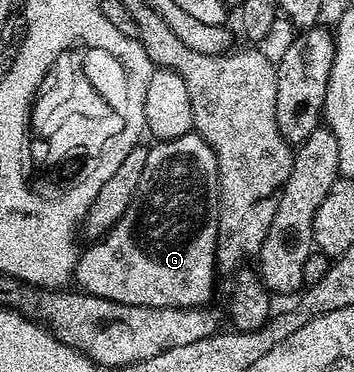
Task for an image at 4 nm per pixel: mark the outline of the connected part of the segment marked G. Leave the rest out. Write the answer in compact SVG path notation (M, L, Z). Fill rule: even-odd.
M190 133L183 137L157 141L149 147L147 165L143 165L143 177L137 182L137 192L133 194L131 205L123 217L102 238L90 242L89 248L80 252L77 267L72 278L76 286L86 295L97 295L101 299L114 299L120 303L143 305L144 307L203 307L213 295L213 275L217 271L217 162L213 150L203 141L203 137Z

